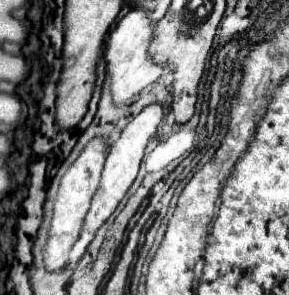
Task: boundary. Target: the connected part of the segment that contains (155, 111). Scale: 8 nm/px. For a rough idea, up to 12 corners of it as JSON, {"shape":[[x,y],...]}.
{"shape":[[159,102],[111,144],[83,230],[115,212],[163,122]]}

